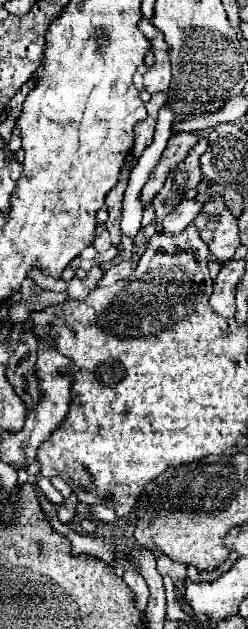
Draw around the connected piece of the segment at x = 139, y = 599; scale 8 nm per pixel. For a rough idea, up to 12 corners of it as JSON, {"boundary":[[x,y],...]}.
{"boundary":[[127,569],[123,581],[133,591],[137,609],[149,603],[149,587],[137,571]]}

